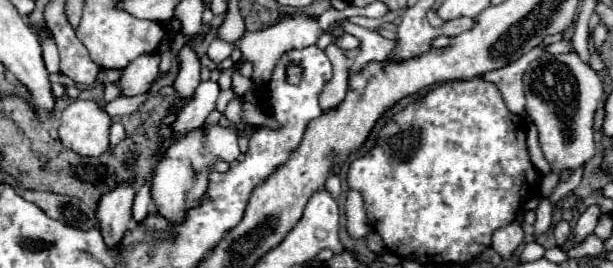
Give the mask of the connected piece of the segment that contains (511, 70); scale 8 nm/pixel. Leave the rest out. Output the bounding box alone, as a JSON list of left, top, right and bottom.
[482,45,544,115]

